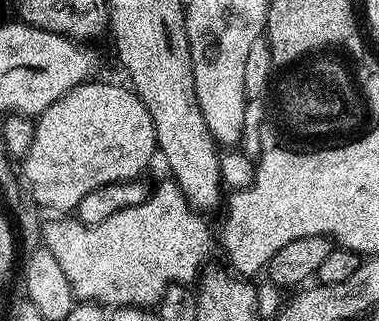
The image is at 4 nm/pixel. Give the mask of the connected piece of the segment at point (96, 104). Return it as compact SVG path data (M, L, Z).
M97 79L84 81L38 114L34 121L32 147L20 165L25 188L26 185L30 188L30 197L36 204L55 209L58 212L55 214L66 215L69 209L70 212L77 210L84 195L92 195L92 191L117 181L132 181L143 176L150 160L156 157L156 131L148 107L144 107L133 89L122 85L109 85Z

